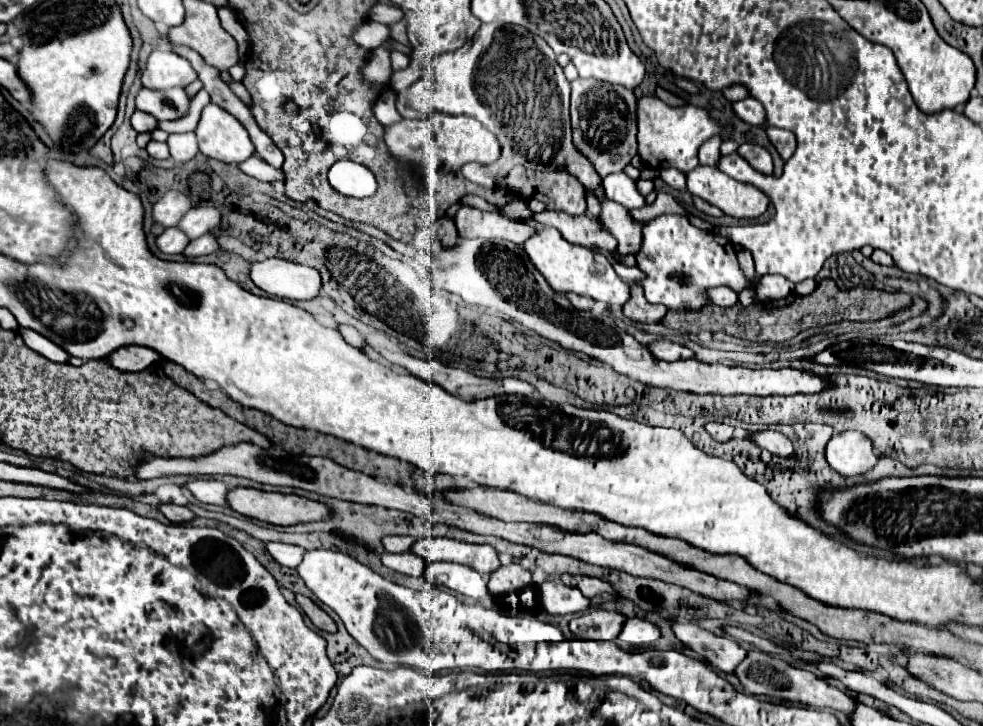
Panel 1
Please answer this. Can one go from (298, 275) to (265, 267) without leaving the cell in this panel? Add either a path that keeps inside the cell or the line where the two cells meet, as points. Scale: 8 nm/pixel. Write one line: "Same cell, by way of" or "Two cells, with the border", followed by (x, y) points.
Same cell, by way of (282, 275)

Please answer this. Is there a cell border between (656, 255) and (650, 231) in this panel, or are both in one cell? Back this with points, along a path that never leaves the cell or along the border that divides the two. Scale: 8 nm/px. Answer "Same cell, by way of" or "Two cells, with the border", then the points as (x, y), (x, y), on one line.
Same cell, by way of (652, 243)

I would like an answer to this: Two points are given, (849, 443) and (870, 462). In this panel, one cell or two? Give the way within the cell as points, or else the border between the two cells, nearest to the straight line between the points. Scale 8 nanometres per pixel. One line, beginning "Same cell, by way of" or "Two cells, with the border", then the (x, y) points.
Same cell, by way of (857, 454)

